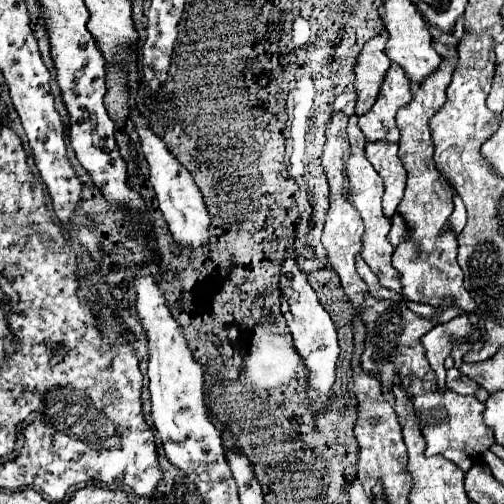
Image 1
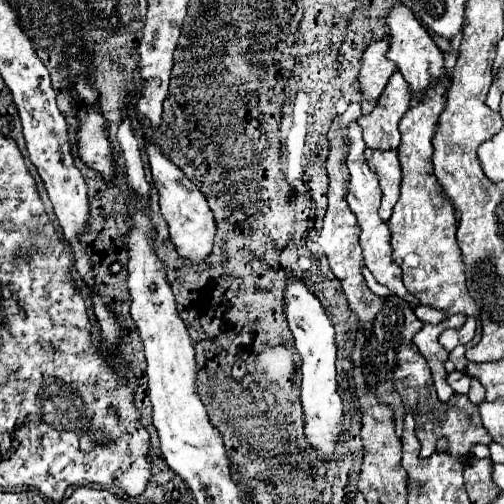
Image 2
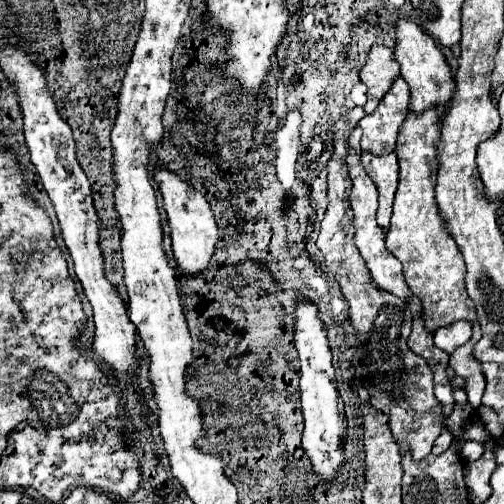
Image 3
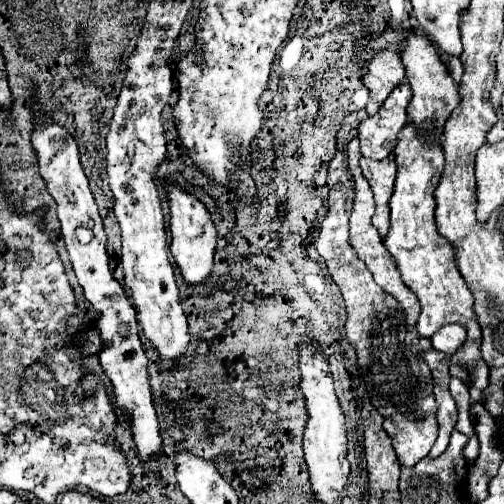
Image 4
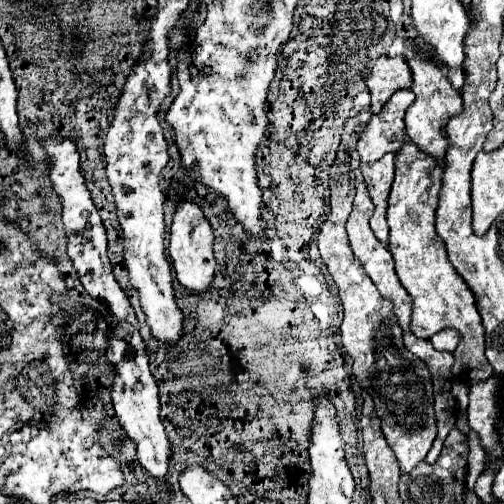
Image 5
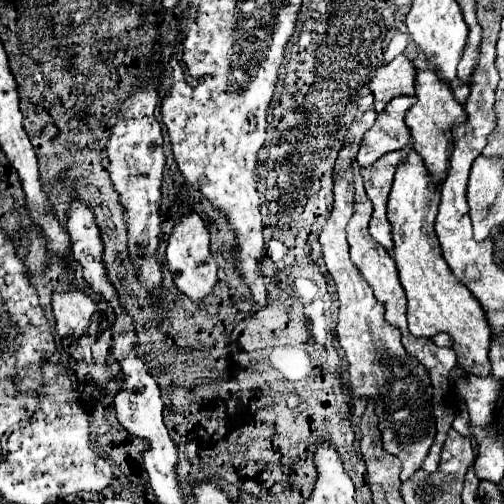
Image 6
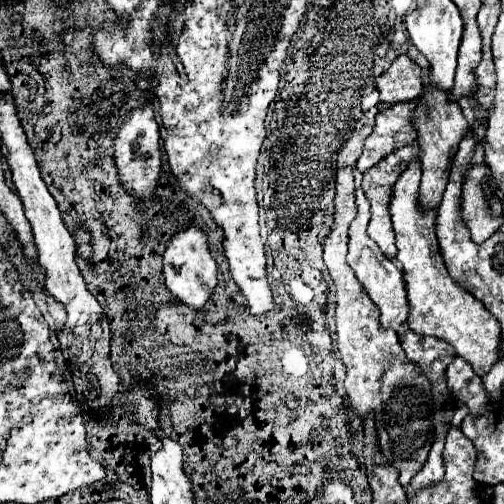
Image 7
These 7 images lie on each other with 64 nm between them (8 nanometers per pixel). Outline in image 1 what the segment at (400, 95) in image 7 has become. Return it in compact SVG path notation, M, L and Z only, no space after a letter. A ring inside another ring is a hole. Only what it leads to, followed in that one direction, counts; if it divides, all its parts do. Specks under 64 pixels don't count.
M380 34L372 40L368 40L358 56L356 62L356 90L358 90L358 104L356 104L356 114L362 116L364 112L368 112L372 108L372 104L376 102L376 96L380 92L380 84L384 80L384 74L390 68L390 60L384 54L384 46L386 46L388 34Z

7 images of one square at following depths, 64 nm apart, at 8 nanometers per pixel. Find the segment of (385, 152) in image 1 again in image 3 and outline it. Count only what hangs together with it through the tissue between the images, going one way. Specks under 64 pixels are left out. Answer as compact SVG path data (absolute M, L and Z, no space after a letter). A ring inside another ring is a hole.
M364 152L362 166L378 188L378 214L376 214L378 226L388 230L390 214L392 214L392 200L394 200L396 186L398 186L396 154L392 152L388 156L372 156Z

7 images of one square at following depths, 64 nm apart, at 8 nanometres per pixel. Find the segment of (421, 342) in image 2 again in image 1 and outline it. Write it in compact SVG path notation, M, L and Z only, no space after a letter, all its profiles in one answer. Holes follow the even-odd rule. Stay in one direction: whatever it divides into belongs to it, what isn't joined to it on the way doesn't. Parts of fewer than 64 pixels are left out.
M460 314L452 318L450 322L434 326L430 332L426 332L420 342L426 350L426 358L436 374L440 392L446 392L446 368L444 360L450 354L455 341L468 338L468 343L474 343L480 338L478 326L473 326L468 314Z

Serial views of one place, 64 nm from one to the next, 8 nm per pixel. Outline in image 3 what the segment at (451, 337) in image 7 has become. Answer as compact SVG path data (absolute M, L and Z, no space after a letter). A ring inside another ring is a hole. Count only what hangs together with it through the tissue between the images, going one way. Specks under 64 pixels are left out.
M424 112L424 116L412 116L404 120L398 140L396 156L400 164L400 180L394 198L394 212L390 230L386 234L386 248L402 262L404 280L410 290L422 300L422 318L426 330L438 330L438 326L448 326L456 320L468 320L472 324L472 338L450 354L450 368L456 376L466 380L466 394L472 408L478 408L484 394L484 374L482 362L474 356L474 346L482 337L481 326L474 314L474 302L464 286L464 260L452 236L446 232L444 222L438 218L438 208L434 200L434 186L438 174L438 152L436 142L440 140L438 112Z

